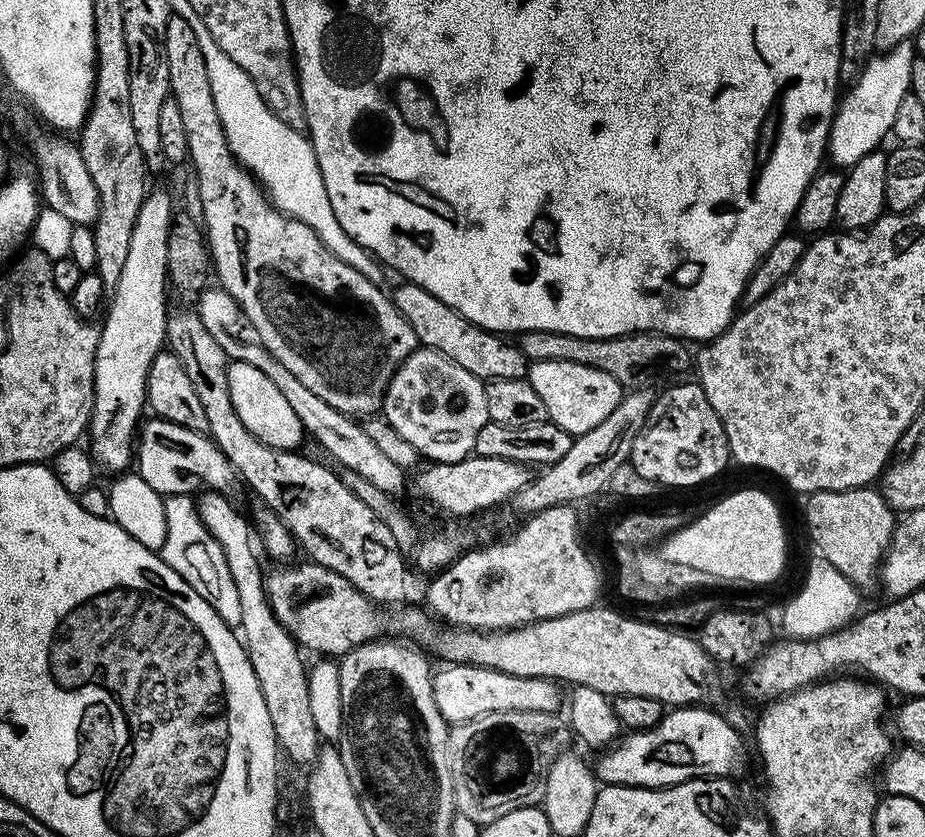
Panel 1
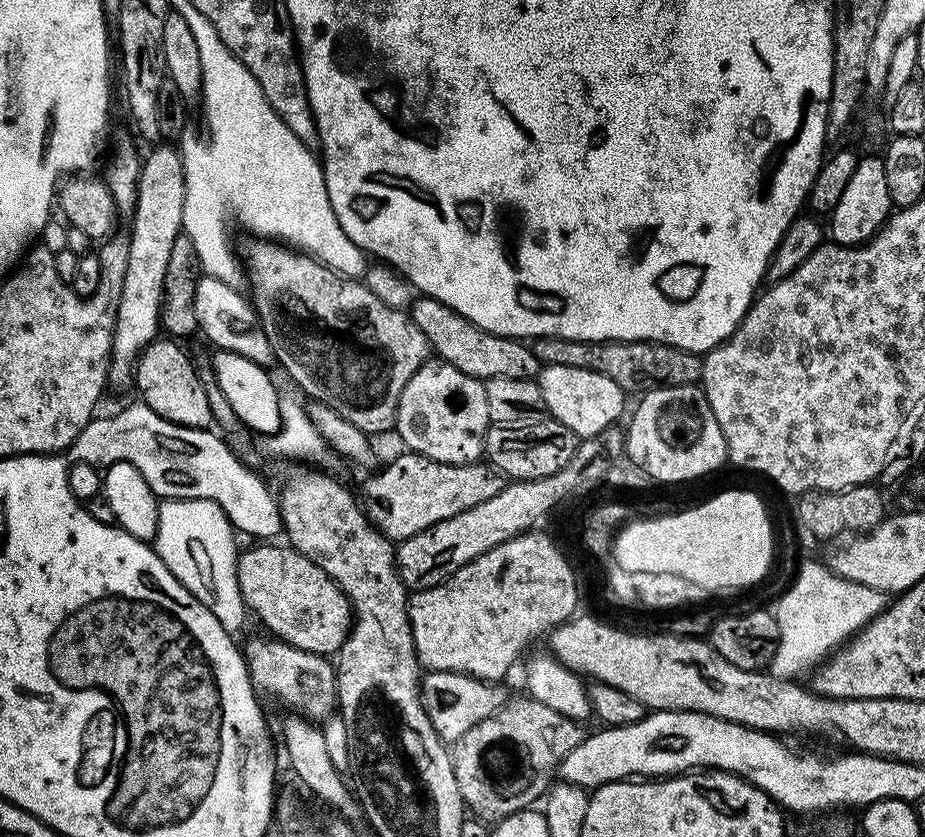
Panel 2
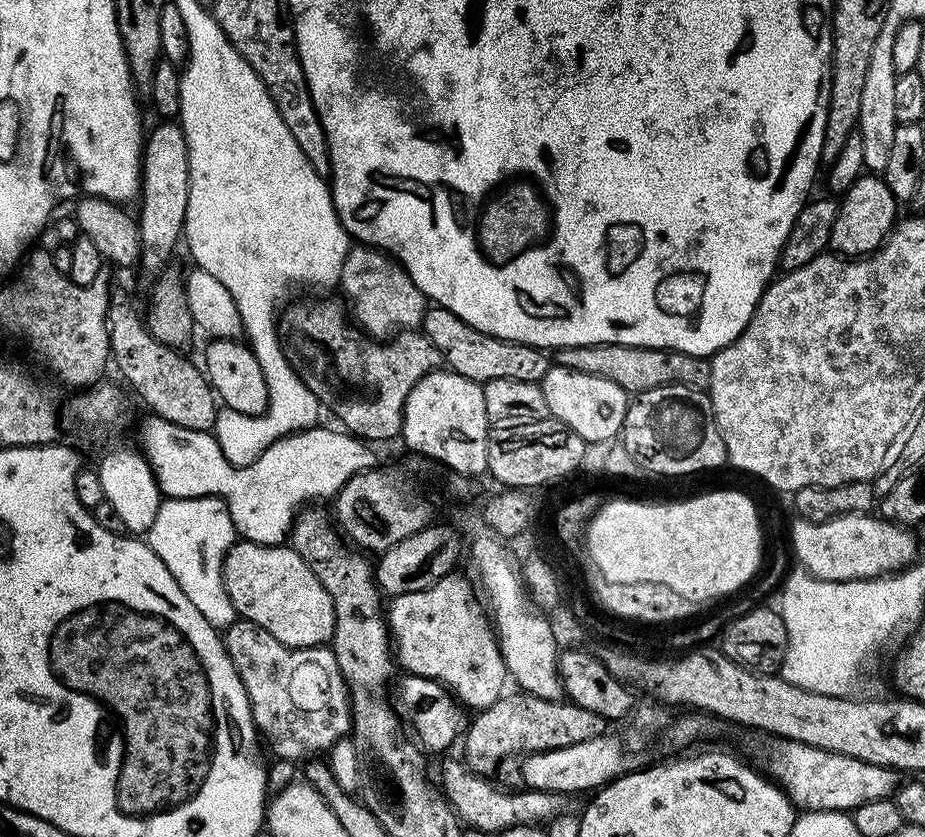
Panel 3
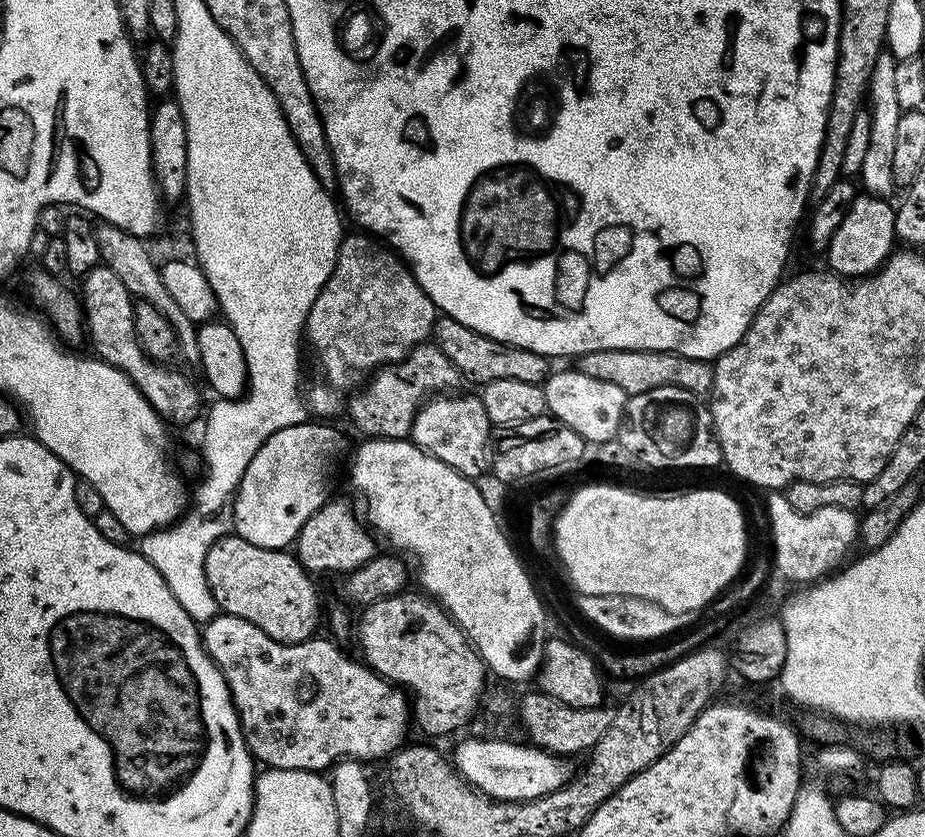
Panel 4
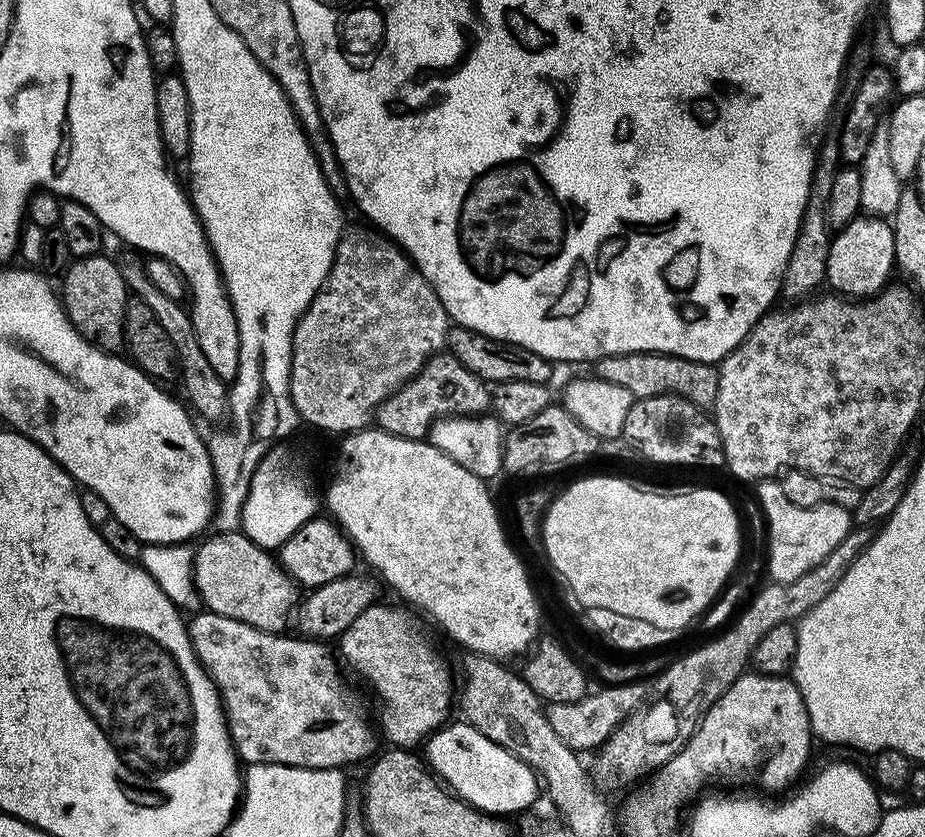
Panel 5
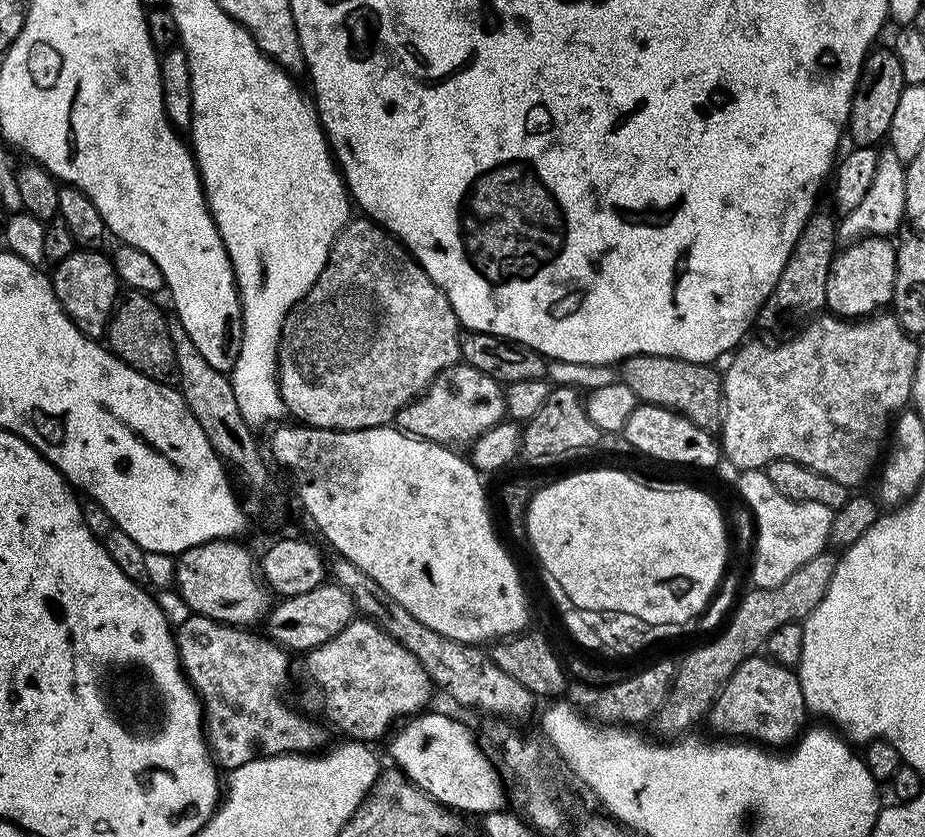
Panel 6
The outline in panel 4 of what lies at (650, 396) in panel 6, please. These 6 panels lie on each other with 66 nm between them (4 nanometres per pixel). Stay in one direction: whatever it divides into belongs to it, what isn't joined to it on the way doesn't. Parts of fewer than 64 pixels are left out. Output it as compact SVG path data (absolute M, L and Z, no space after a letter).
M594 350L578 358L578 370L586 378L598 378L598 382L611 382L618 386L625 397L646 394L646 390L658 390L658 386L678 386L697 394L712 390L713 365L707 360L686 358L677 352L662 350Z

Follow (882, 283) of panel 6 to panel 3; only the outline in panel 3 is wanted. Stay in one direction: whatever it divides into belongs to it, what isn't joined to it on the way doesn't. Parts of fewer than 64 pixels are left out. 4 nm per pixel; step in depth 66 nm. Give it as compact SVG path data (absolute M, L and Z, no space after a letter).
M861 174L839 197L838 203L838 218L834 218L834 230L830 234L830 248L837 256L855 258L877 252L898 223L898 202L890 194L883 175Z

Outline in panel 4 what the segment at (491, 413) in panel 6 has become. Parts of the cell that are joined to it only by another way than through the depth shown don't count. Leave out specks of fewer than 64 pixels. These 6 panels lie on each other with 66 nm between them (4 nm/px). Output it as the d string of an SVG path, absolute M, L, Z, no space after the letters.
M434 342L418 345L404 360L385 364L371 373L367 380L363 387L347 397L346 412L348 408L349 418L356 423L358 431L365 432L365 437L385 442L405 439L411 433L416 412L425 400L459 389L456 387L462 383L458 366L454 366L454 362L450 362Z

